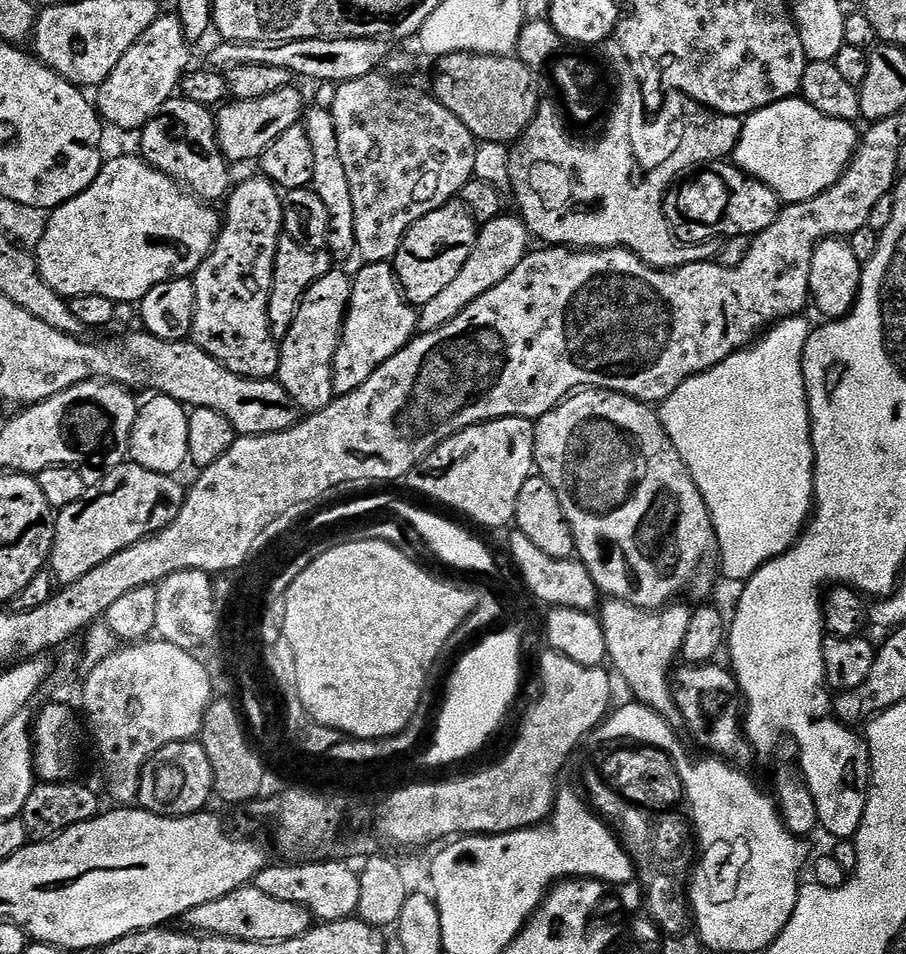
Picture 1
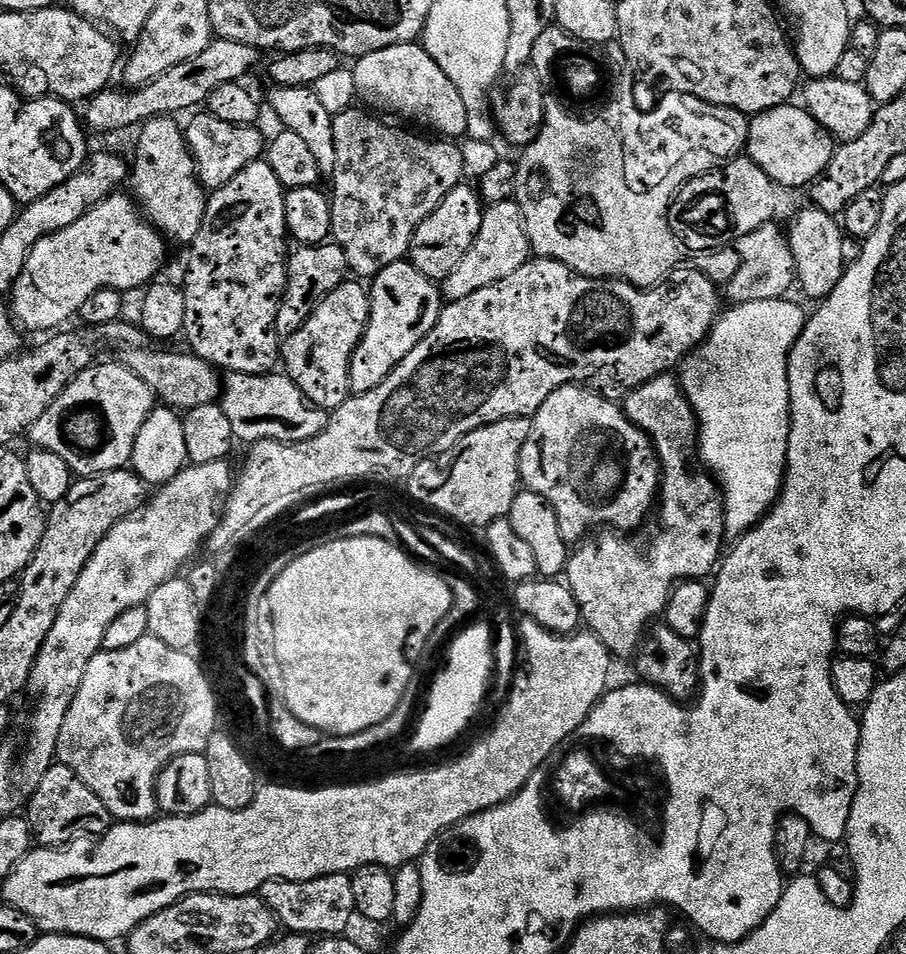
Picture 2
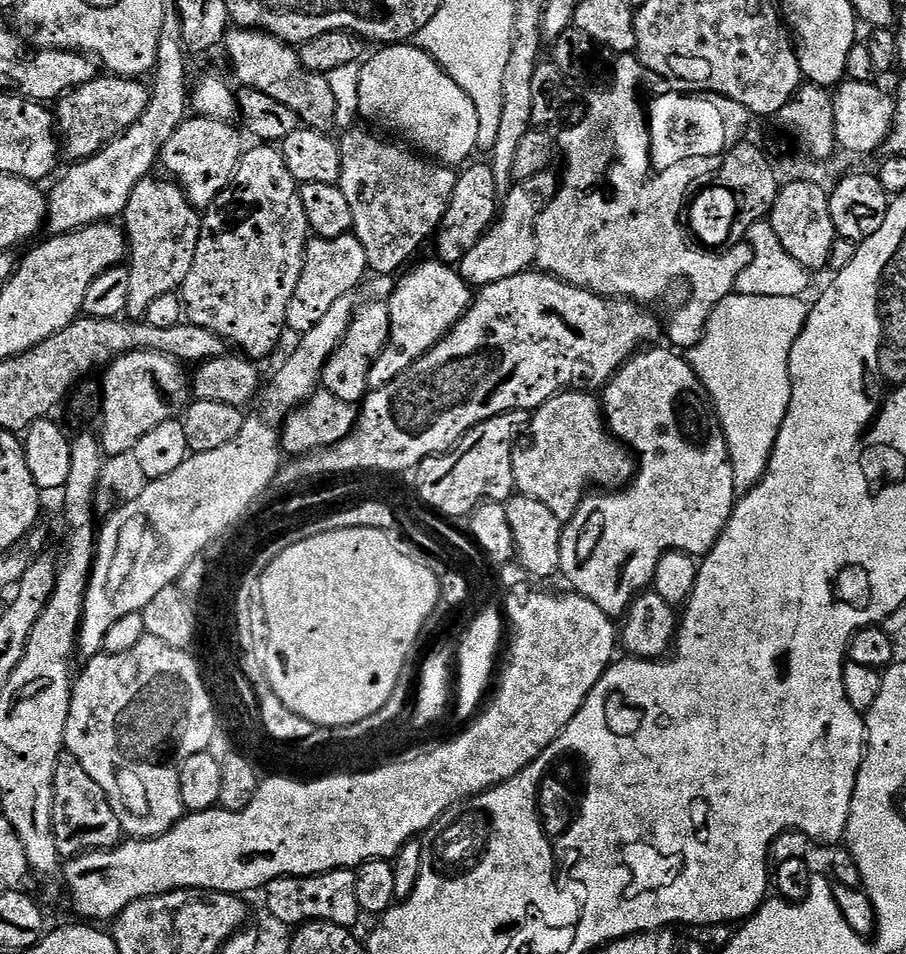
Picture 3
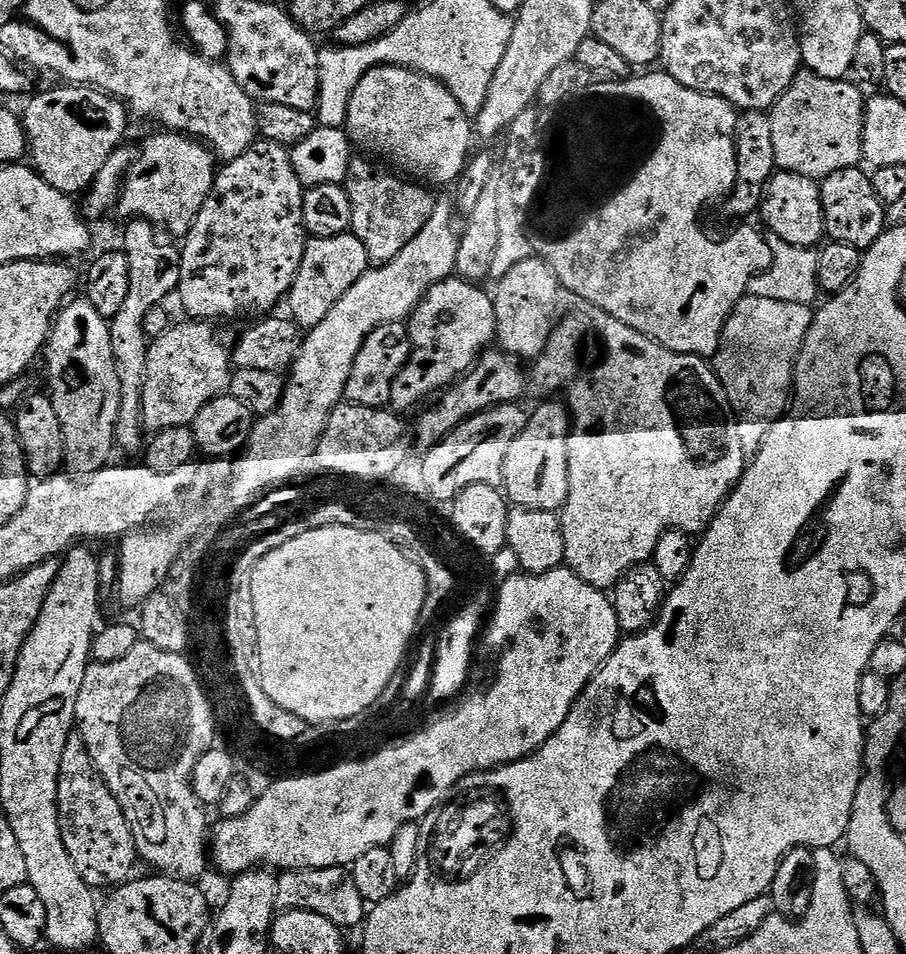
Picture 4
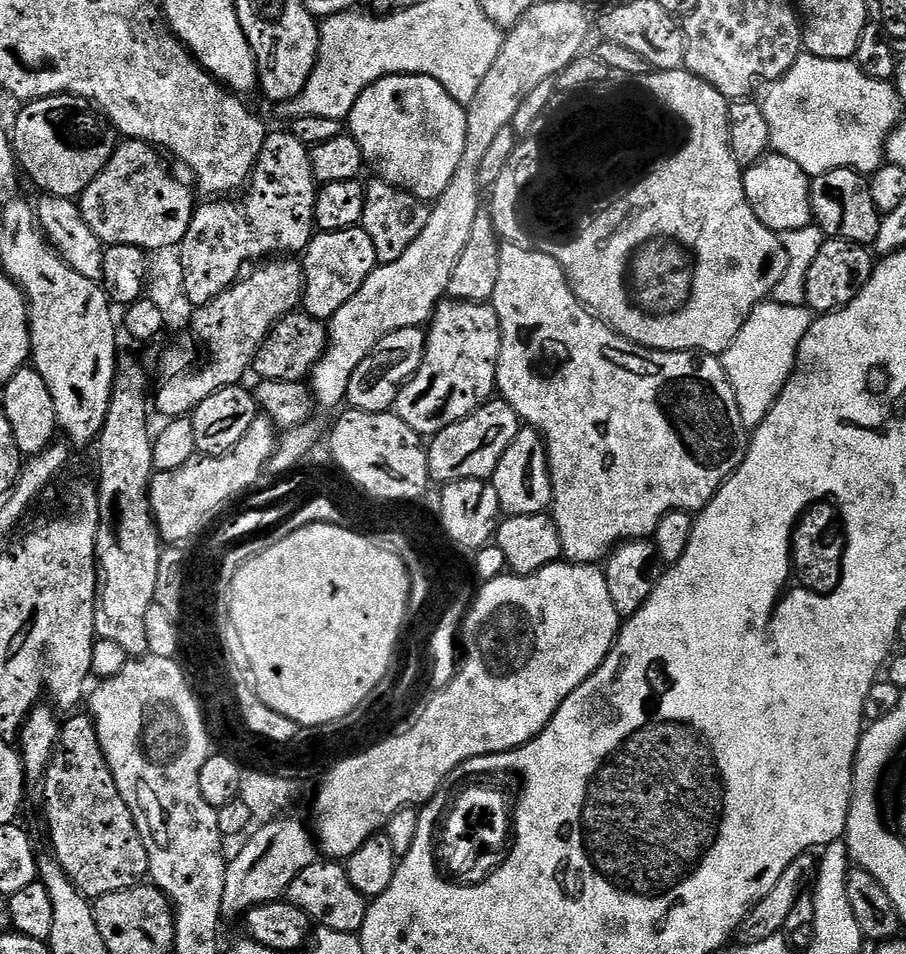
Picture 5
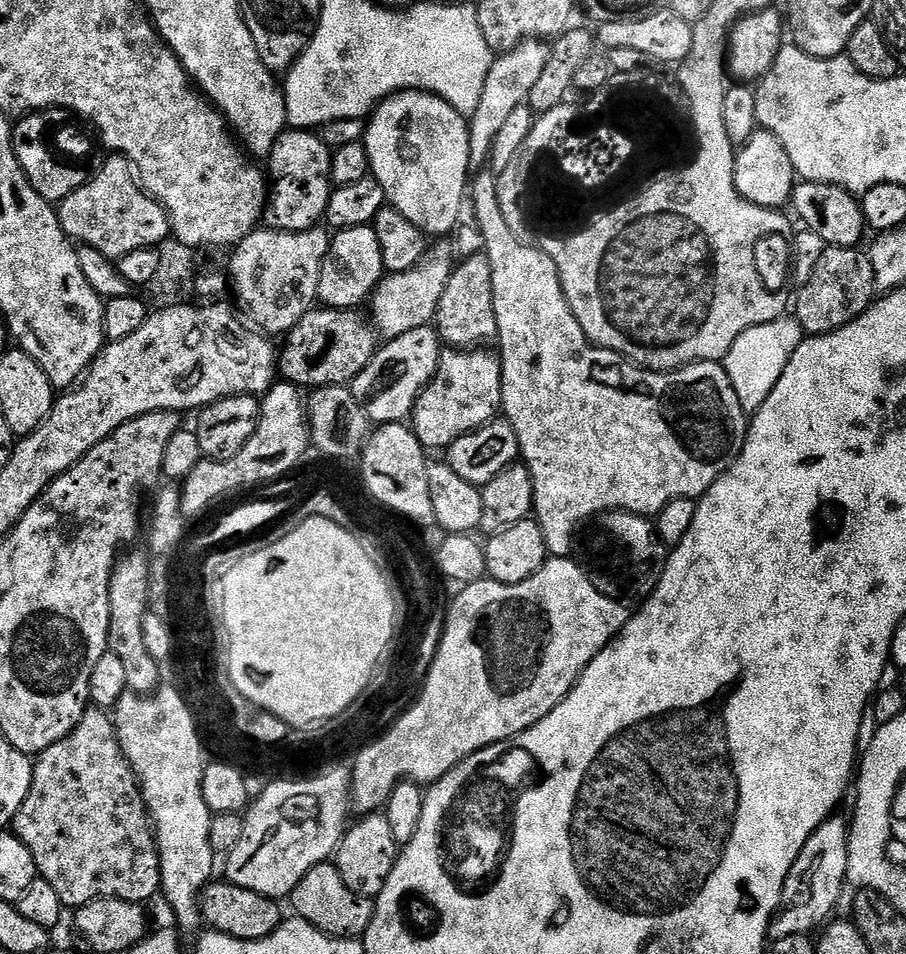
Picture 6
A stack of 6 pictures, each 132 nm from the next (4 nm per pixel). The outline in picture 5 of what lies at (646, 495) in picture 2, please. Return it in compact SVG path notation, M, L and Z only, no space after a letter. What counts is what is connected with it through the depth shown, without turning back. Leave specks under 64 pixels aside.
M524 426L510 442L506 454L498 462L490 482L498 494L500 511L509 516L543 516L552 507L552 467L548 464L548 449L533 429Z

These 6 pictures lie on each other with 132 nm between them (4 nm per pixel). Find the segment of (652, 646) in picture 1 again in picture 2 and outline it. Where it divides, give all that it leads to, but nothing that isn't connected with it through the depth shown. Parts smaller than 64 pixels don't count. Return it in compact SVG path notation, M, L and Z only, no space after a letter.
M672 374L654 378L627 393L623 397L622 407L628 417L651 436L656 446L656 455L660 458L662 485L658 512L660 508L661 532L654 533L649 544L643 544L632 537L635 535L625 534L620 530L597 531L593 540L586 541L577 552L575 549L569 555L566 569L566 583L581 608L583 623L616 658L631 657L644 643L645 635L653 623L651 620L667 613L668 599L672 597L672 590L677 584L686 580L704 580L717 571L725 551L724 540L726 541L724 493L707 471L699 467L692 468L691 456L694 456L698 448L698 421L679 379Z

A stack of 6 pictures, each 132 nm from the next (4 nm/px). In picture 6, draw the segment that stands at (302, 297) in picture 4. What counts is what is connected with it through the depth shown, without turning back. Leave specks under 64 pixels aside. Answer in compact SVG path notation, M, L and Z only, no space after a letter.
M372 227L339 229L322 262L322 274L318 274L319 303L326 308L359 309L359 304L371 297L385 275L382 246L378 246L378 234L374 234Z

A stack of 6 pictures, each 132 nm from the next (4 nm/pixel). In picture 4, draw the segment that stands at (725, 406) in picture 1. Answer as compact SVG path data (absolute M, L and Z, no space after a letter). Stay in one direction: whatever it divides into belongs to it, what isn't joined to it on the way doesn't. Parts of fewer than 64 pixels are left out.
M747 295L738 302L732 317L724 323L724 334L720 341L720 351L714 357L714 367L726 390L728 401L732 403L733 413L739 419L740 416L744 419L739 421L738 427L745 457L755 457L764 444L770 425L785 411L783 408L787 406L788 400L790 404L790 389L794 384L794 361L812 328L813 315L813 309L809 305Z

